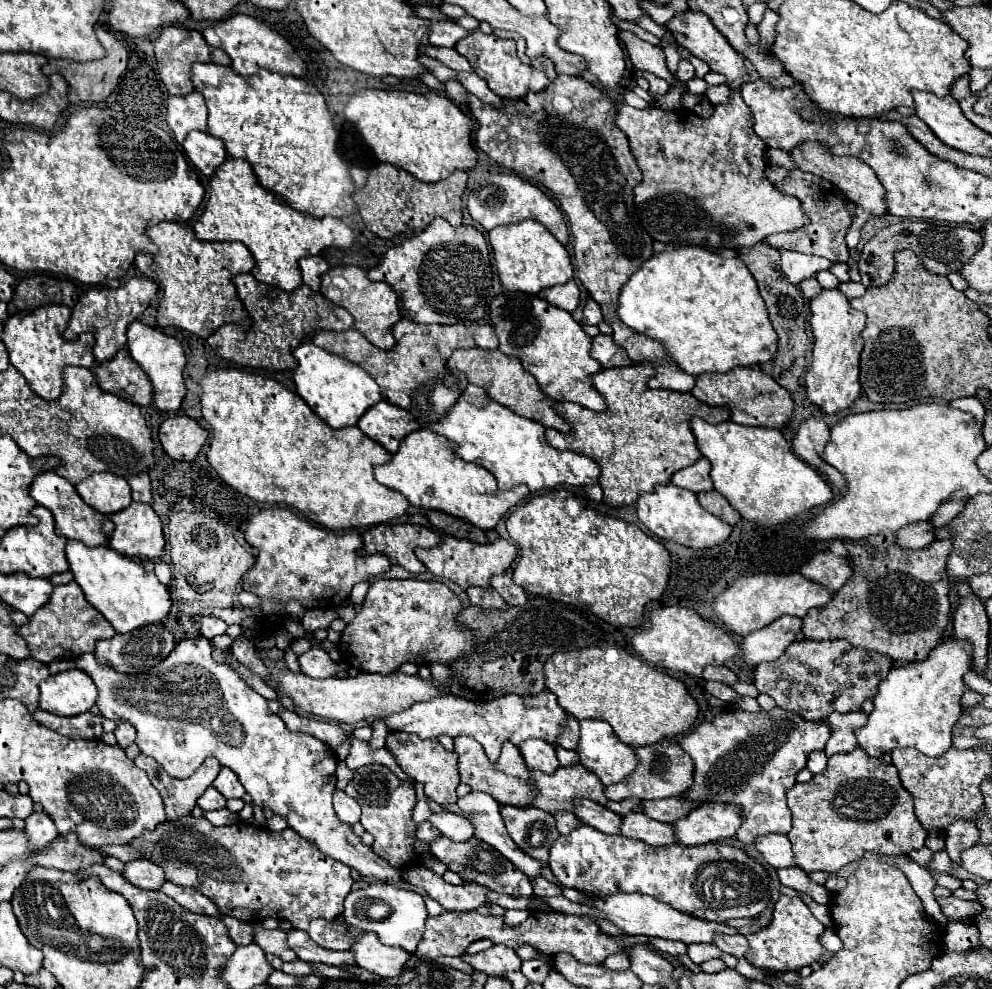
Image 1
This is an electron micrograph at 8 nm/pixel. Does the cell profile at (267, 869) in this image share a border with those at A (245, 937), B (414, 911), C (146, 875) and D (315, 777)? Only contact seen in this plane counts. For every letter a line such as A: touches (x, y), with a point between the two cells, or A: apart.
A: touches (237, 917)
B: touches (343, 903)
C: touches (157, 865)
D: touches (319, 848)

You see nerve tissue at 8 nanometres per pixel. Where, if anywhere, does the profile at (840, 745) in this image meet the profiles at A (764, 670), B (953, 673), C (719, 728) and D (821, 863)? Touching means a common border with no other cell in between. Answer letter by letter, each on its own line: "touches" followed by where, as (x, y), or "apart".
A: touches (840, 712)
B: touches (858, 729)
C: touches (830, 734)
D: touches (842, 752)

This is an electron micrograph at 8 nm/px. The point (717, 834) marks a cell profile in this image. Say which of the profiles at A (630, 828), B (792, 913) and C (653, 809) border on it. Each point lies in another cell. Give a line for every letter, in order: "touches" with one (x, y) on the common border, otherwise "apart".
A: touches (673, 833)
B: apart
C: touches (682, 817)

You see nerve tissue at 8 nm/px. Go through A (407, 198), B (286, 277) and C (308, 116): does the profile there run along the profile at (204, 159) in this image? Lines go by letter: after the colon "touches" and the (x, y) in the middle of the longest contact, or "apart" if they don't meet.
A: apart
B: touches (218, 167)
C: touches (219, 139)

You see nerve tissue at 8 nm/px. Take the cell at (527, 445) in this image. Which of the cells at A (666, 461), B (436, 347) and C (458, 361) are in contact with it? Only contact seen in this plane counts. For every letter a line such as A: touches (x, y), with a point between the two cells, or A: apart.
A: touches (573, 451)
B: touches (449, 408)
C: touches (507, 407)

